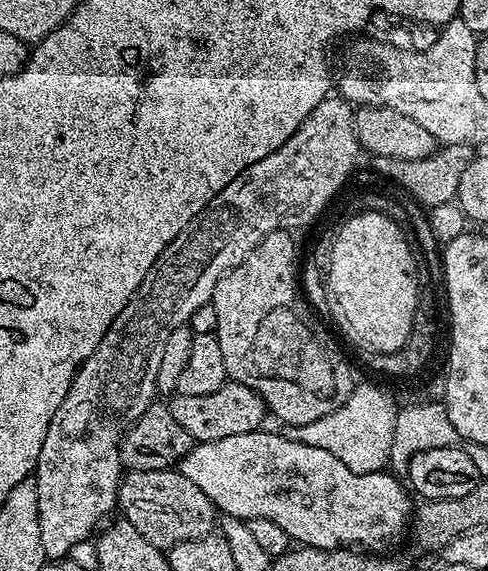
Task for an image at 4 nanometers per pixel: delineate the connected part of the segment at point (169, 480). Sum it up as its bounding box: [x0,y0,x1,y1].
[119,469,218,549]

